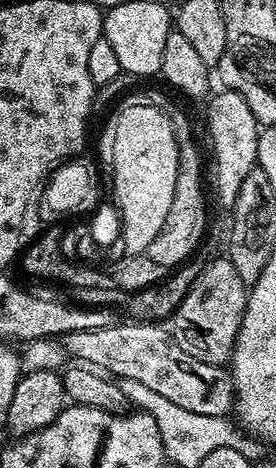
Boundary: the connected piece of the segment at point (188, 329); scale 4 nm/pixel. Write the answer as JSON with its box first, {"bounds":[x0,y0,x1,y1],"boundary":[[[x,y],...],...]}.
{"bounds":[170,255,249,366],"boundary":[[[220,255],[200,270],[198,279],[190,287],[186,299],[170,318],[170,330],[178,346],[203,363],[227,366],[242,327],[242,319],[248,302],[249,286],[227,256]]]}

